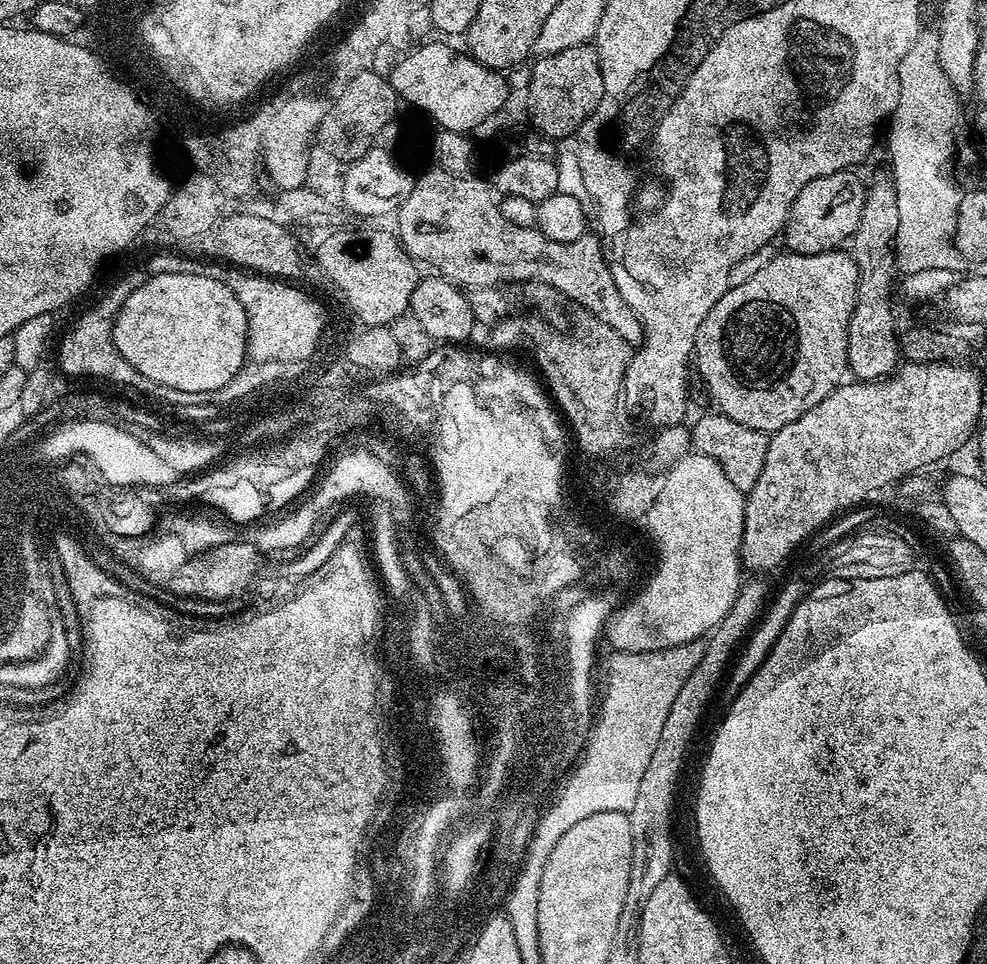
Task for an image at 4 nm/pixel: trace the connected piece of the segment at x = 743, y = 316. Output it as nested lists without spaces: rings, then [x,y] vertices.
[[[829,250],[818,254],[798,254],[785,251],[784,256],[776,256],[773,260],[765,259],[757,273],[752,274],[742,285],[729,287],[728,291],[722,294],[722,298],[718,298],[718,302],[712,307],[710,314],[706,314],[696,335],[694,368],[695,371],[696,368],[700,371],[700,376],[704,379],[704,384],[708,387],[713,402],[717,404],[715,407],[721,413],[741,423],[742,426],[771,434],[782,430],[782,426],[794,422],[794,418],[802,418],[802,414],[806,414],[806,410],[818,406],[818,402],[822,402],[822,398],[826,398],[835,388],[840,387],[849,371],[848,327],[856,305],[856,264],[847,251],[840,251],[844,250]]]

